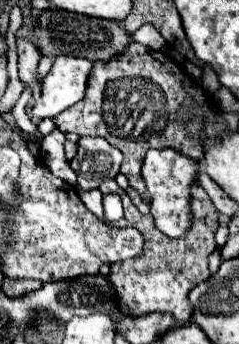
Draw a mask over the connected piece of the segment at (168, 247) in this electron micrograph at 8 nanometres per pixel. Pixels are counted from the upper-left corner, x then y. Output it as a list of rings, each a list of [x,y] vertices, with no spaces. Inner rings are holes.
[[[106,179],[99,190],[102,193],[118,193],[124,203],[124,217],[116,223],[108,223],[112,227],[136,227],[144,235],[144,255],[114,263],[110,267],[110,283],[116,293],[118,309],[126,313],[128,317],[142,317],[150,313],[170,313],[176,321],[182,325],[190,323],[192,319],[192,305],[188,301],[190,289],[194,289],[198,283],[206,281],[210,277],[208,273],[208,255],[216,249],[214,231],[218,227],[218,211],[214,205],[210,205],[210,199],[206,197],[204,189],[200,185],[190,187],[190,205],[192,205],[192,225],[190,229],[178,237],[170,239],[162,231],[156,229],[152,215],[144,215],[138,211],[138,207],[132,203],[126,191],[122,191],[114,179]]]

